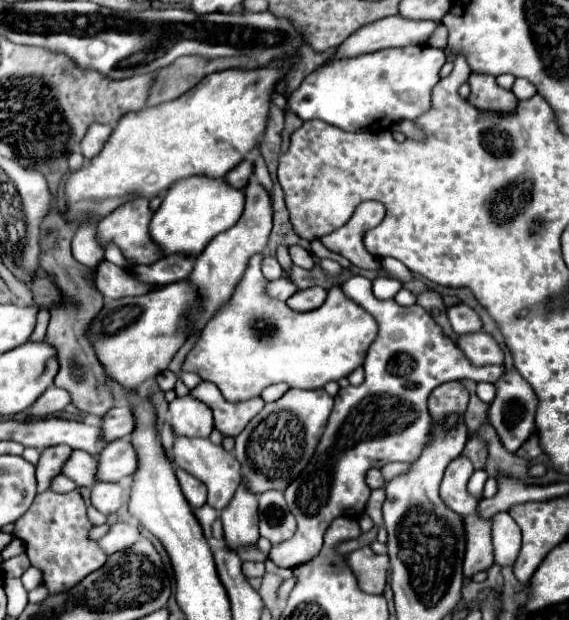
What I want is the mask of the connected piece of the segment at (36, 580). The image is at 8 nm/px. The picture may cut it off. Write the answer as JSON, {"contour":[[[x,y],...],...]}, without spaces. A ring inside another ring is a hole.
{"contour":[[[28,568],[26,572],[24,572],[24,576],[22,576],[22,584],[24,584],[24,588],[30,592],[30,590],[34,590],[36,586],[40,586],[42,584],[42,572],[38,570],[38,568]]]}

